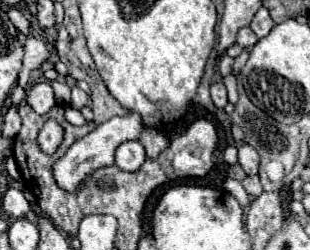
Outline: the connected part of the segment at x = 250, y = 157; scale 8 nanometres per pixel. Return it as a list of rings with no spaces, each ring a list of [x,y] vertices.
[[[248,144],[238,146],[238,164],[244,168],[244,172],[248,176],[258,174],[258,162],[260,162],[258,152],[252,146],[248,146]]]

